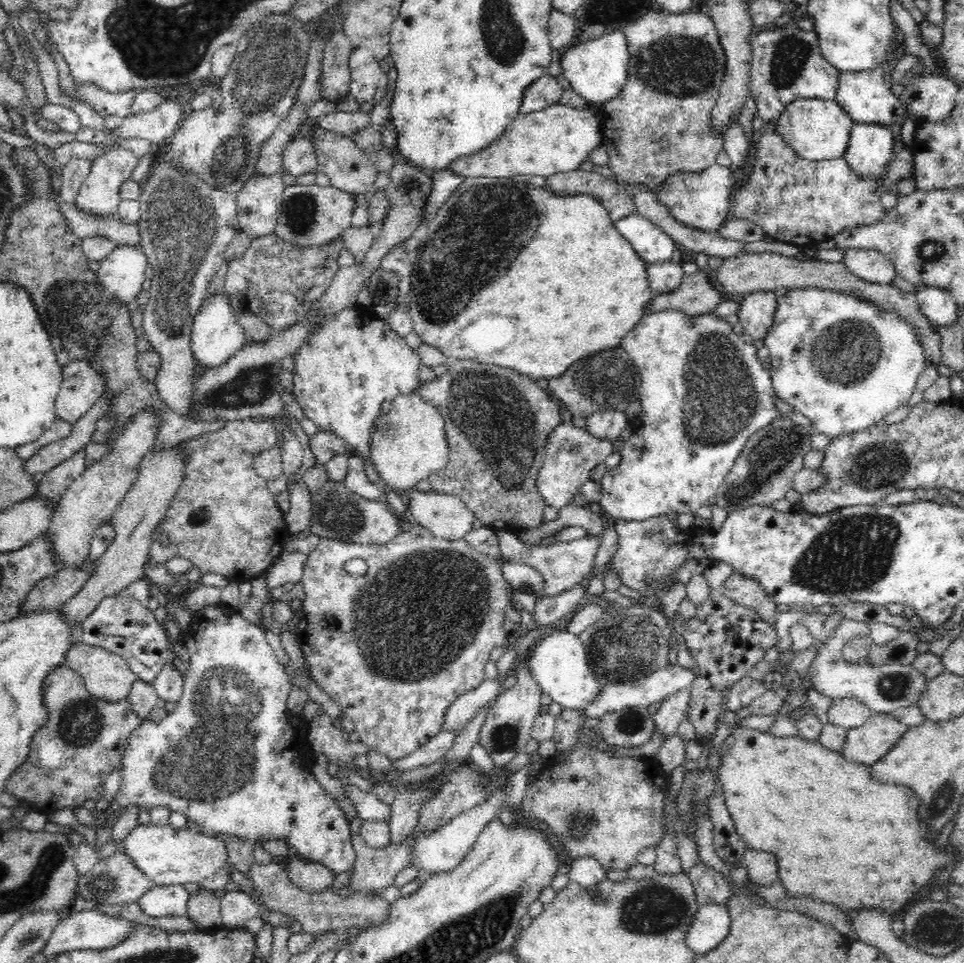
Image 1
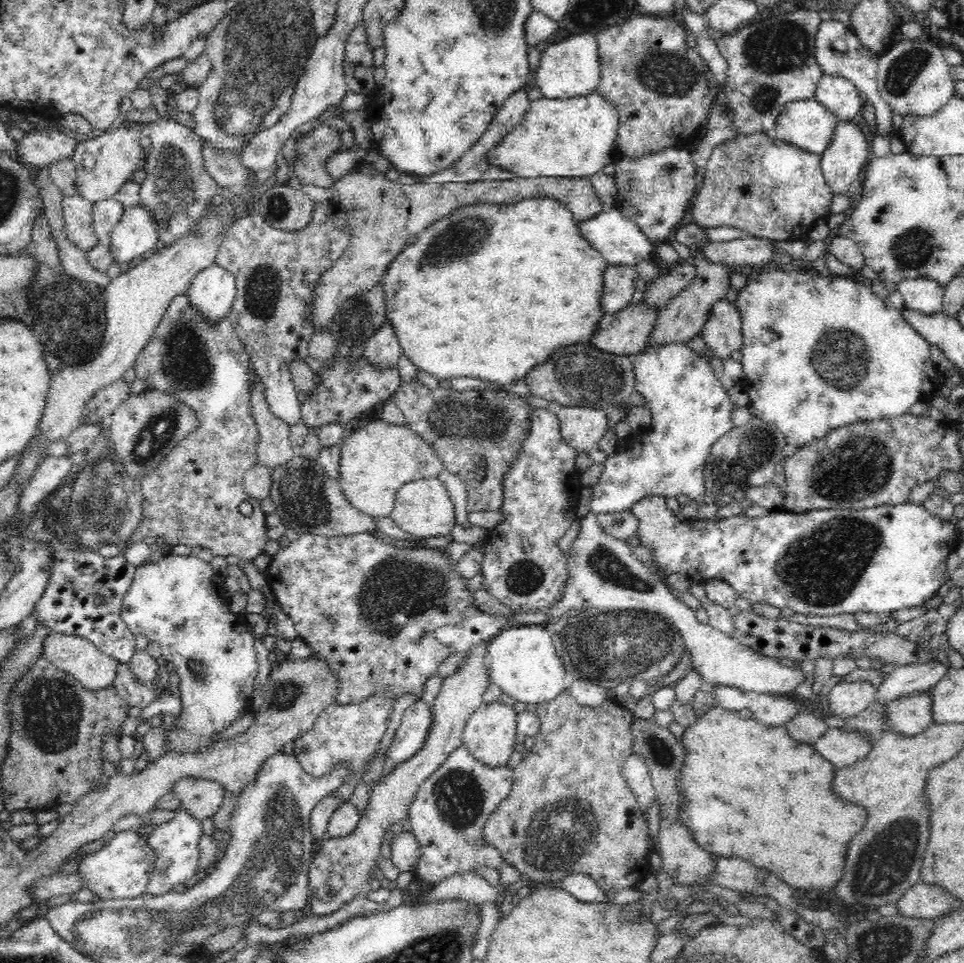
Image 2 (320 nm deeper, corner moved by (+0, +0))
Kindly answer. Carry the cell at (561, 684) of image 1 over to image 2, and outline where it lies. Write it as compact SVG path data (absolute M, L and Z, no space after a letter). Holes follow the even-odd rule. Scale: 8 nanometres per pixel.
M514 625L504 629L487 644L487 663L490 683L499 686L504 694L512 696L518 702L536 704L542 701L553 701L558 694L568 690L570 684L570 679L566 670L564 670L563 661L558 659L556 649L552 645L552 634L546 631L544 625Z

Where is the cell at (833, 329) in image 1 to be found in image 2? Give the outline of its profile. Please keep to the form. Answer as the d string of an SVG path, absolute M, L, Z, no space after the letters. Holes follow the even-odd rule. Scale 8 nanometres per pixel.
M756 269L745 270L746 286L738 291L736 309L740 310L742 318L742 367L745 375L740 382L744 392L749 396L749 402L754 406L755 417L764 423L775 425L786 438L790 446L801 447L824 438L828 432L854 423L889 419L901 414L908 414L916 402L929 401L938 393L942 386L942 378L932 358L930 358L929 342L914 327L904 321L901 310L893 308L888 299L882 299L874 294L871 288L850 280L844 275L833 275L825 271L810 270L764 272Z

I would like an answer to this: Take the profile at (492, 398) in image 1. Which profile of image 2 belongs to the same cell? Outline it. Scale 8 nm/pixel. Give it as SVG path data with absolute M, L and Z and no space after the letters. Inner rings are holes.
M419 380L401 383L394 393L393 401L402 410L405 421L422 441L427 442L440 457L448 472L455 474L467 488L468 512L498 511L503 505L503 480L517 459L520 447L530 430L530 418L535 408L504 389L473 389L459 391L448 384L430 390Z

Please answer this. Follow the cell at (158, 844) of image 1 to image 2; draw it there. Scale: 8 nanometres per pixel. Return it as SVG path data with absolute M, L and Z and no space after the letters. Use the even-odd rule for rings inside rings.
M120 830L99 852L85 854L75 873L81 876L83 888L92 890L101 900L136 898L147 892L156 857L157 854L148 845L147 835L141 835L138 831Z

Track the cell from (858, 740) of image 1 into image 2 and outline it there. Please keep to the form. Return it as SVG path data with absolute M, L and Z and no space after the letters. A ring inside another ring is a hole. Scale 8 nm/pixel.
M829 727L812 746L836 769L851 766L856 761L863 759L872 748L867 738L867 733L858 729L856 732L846 731L846 727Z

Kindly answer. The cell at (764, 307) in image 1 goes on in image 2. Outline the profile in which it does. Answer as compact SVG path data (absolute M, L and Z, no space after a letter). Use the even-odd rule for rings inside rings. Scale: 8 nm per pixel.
M725 299L710 308L710 318L704 326L702 340L708 358L727 360L742 346L742 318L736 304Z

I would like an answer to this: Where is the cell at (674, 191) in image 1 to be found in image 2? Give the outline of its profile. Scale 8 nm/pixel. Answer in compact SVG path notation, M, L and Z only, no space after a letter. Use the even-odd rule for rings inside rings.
M667 146L665 149L648 153L646 156L630 158L618 156L613 161L613 179L617 186L614 206L628 220L635 222L638 228L652 241L670 240L678 226L686 221L687 208L698 187L702 171L696 171L696 165L692 162L691 151L688 148L679 149L674 146Z

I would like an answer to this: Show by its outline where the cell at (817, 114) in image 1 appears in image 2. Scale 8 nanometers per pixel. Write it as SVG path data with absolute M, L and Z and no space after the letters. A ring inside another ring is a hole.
M814 98L789 102L777 118L775 134L784 142L821 155L839 120Z

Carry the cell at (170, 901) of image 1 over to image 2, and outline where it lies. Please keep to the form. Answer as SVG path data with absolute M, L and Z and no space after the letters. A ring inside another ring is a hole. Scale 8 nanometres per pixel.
M182 808L176 810L175 813L172 820L155 825L147 834L148 845L157 854L147 892L156 896L167 893L174 884L180 884L192 878L197 873L196 869L200 862L199 841L203 836L200 819L191 816Z

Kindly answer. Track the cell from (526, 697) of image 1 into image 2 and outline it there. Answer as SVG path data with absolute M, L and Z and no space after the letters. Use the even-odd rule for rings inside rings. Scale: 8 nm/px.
M484 701L472 713L467 720L463 734L463 745L469 748L470 754L480 762L490 767L507 766L510 754L514 752L516 746L517 714L512 706L494 701L485 703Z

